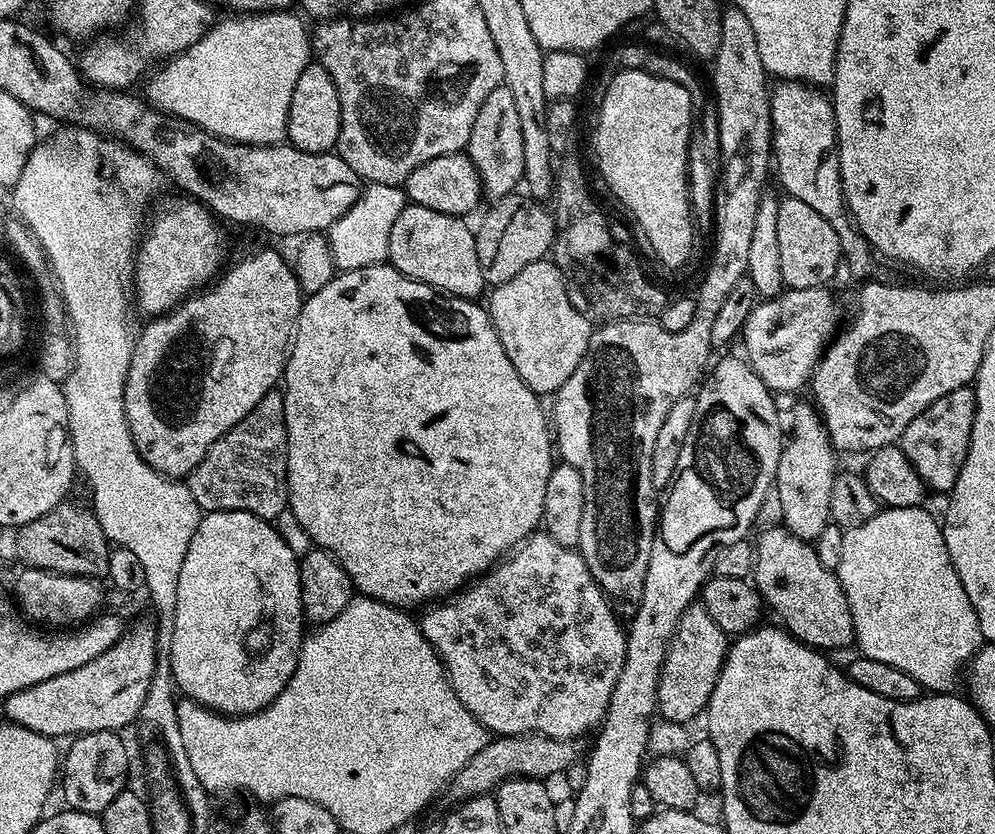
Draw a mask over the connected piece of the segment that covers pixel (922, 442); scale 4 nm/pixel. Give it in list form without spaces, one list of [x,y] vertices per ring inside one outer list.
[[[971,387],[950,390],[950,394],[942,394],[938,402],[926,406],[910,426],[901,434],[898,441],[900,449],[910,458],[914,470],[922,477],[925,485],[936,492],[951,493],[953,486],[958,482],[958,474],[968,457],[970,450],[970,436],[974,430],[974,414],[976,413],[976,393]]]

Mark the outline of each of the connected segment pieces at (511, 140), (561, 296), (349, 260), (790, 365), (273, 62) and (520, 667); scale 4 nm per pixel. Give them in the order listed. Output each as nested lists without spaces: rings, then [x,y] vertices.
[[[502,83],[486,97],[486,102],[482,102],[482,110],[478,110],[478,118],[470,130],[470,142],[466,149],[466,154],[472,160],[472,165],[476,167],[476,172],[480,175],[480,186],[485,197],[489,196],[489,201],[501,200],[503,196],[511,196],[517,191],[516,187],[521,187],[524,178],[524,159],[522,158],[522,126],[518,119],[518,109],[514,107],[514,94]]]
[[[548,258],[530,262],[526,270],[518,270],[514,278],[495,285],[491,292],[492,297],[486,301],[488,316],[502,342],[502,350],[506,350],[506,358],[510,358],[510,362],[514,362],[514,370],[518,370],[518,378],[522,378],[522,382],[526,382],[526,386],[537,394],[556,393],[562,382],[574,374],[578,362],[582,362],[594,331],[593,321],[587,320],[570,302],[568,286],[559,266]]]
[[[369,183],[361,191],[358,202],[354,202],[354,206],[350,206],[350,210],[327,229],[328,245],[337,269],[349,272],[385,263],[390,250],[390,230],[394,230],[394,222],[398,222],[398,214],[402,214],[405,203],[403,187]]]
[[[827,287],[788,288],[778,296],[761,299],[746,318],[743,355],[773,393],[796,392],[803,384],[805,387],[825,348],[837,335],[840,308],[828,291]]]
[[[281,10],[278,12],[270,12],[267,11],[263,14],[240,14],[237,15],[237,20],[224,20],[221,19],[219,23],[215,25],[214,34],[209,34],[203,36],[201,40],[198,42],[194,42],[194,46],[190,46],[184,52],[181,52],[169,59],[167,63],[163,65],[164,69],[161,70],[160,73],[157,74],[156,77],[153,78],[152,81],[148,84],[148,96],[146,95],[147,103],[151,104],[153,108],[156,109],[157,112],[162,112],[167,114],[169,117],[178,119],[178,120],[187,120],[189,124],[195,126],[201,132],[209,132],[211,136],[218,136],[221,140],[227,140],[233,144],[279,144],[281,141],[285,139],[286,133],[288,131],[288,111],[290,110],[290,98],[294,92],[294,82],[298,82],[298,74],[302,74],[302,70],[310,63],[310,32],[309,29],[304,29],[305,21],[301,19],[299,15],[295,16],[295,11],[292,10]]]
[[[533,534],[519,545],[507,558],[488,569],[483,576],[477,576],[467,586],[458,592],[452,593],[443,602],[436,602],[427,609],[424,617],[419,617],[420,633],[434,646],[434,650],[440,656],[444,664],[444,670],[448,681],[452,683],[452,689],[456,697],[474,714],[474,718],[489,733],[497,737],[502,736],[549,736],[555,740],[576,740],[583,732],[588,732],[597,727],[608,713],[608,703],[614,694],[614,686],[618,682],[618,676],[622,674],[622,666],[626,658],[626,632],[616,621],[612,613],[613,605],[604,591],[596,585],[586,562],[580,556],[576,548],[558,546],[554,538],[547,534]]]

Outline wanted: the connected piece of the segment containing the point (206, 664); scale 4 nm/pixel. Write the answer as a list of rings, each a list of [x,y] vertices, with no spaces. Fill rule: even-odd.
[[[210,512],[201,515],[198,522],[198,530],[194,530],[194,538],[190,538],[190,550],[186,550],[186,558],[182,558],[182,574],[178,574],[177,610],[174,613],[174,636],[170,647],[172,659],[173,678],[175,687],[189,700],[201,704],[203,708],[211,708],[213,712],[219,712],[221,716],[253,716],[256,712],[262,712],[269,704],[282,694],[282,690],[290,682],[294,670],[298,666],[300,657],[300,645],[305,639],[306,621],[304,619],[304,607],[300,599],[300,561],[282,542],[275,527],[269,521],[258,518],[249,512]]]

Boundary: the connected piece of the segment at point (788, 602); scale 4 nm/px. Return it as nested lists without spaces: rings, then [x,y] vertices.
[[[784,526],[765,528],[759,534],[761,536],[754,540],[755,564],[750,576],[765,605],[784,619],[783,627],[797,640],[817,650],[851,645],[856,631],[835,571],[822,566],[809,541],[796,537]]]

